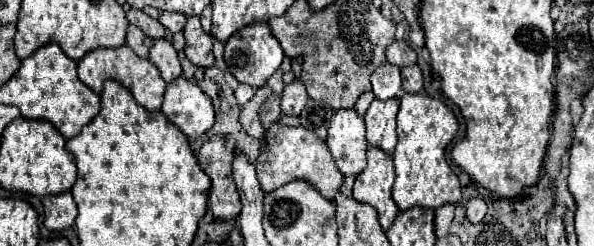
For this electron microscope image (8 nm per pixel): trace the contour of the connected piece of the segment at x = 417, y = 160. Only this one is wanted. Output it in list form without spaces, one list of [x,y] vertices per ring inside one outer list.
[[[405,94],[399,100],[397,114],[397,134],[399,142],[393,152],[395,162],[395,184],[393,184],[393,200],[399,210],[407,210],[413,206],[439,208],[441,204],[465,204],[465,214],[471,224],[479,224],[485,216],[485,202],[481,198],[463,200],[459,178],[451,172],[445,160],[445,148],[457,134],[457,120],[441,100],[435,100],[427,94]]]

